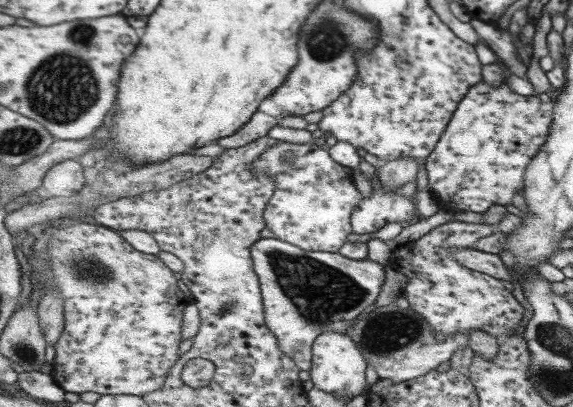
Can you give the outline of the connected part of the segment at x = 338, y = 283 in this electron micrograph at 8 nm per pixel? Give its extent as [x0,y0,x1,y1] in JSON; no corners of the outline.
[251,238,387,372]

